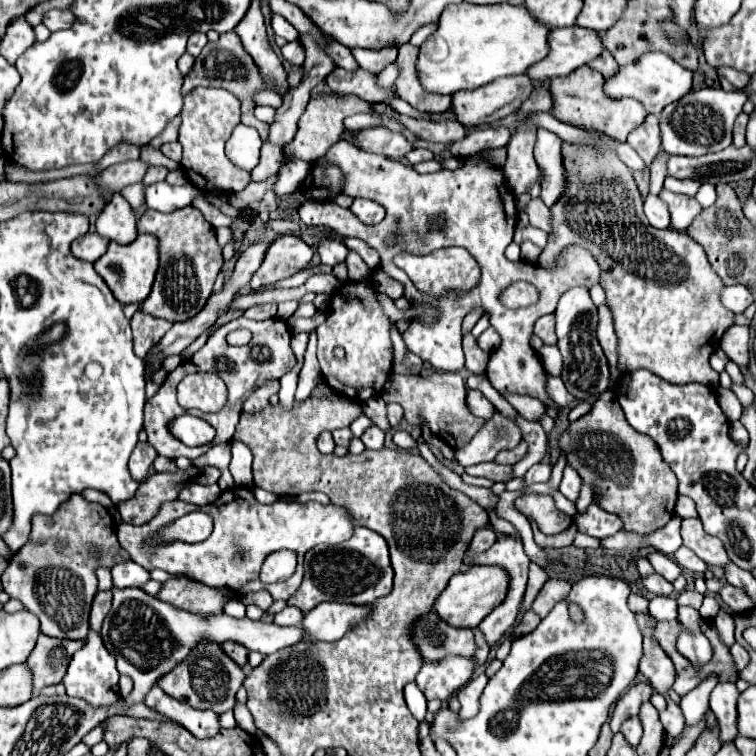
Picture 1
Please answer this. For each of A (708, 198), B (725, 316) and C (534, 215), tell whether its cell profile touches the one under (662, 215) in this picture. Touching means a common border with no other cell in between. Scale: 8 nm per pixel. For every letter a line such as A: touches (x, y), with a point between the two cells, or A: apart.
A: apart
B: touches (648, 219)
C: apart

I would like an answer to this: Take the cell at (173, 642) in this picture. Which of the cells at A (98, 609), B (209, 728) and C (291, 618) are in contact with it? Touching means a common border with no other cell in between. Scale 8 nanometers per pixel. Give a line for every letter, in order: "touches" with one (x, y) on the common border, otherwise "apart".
A: touches (108, 611)
B: touches (149, 690)
C: touches (285, 626)

